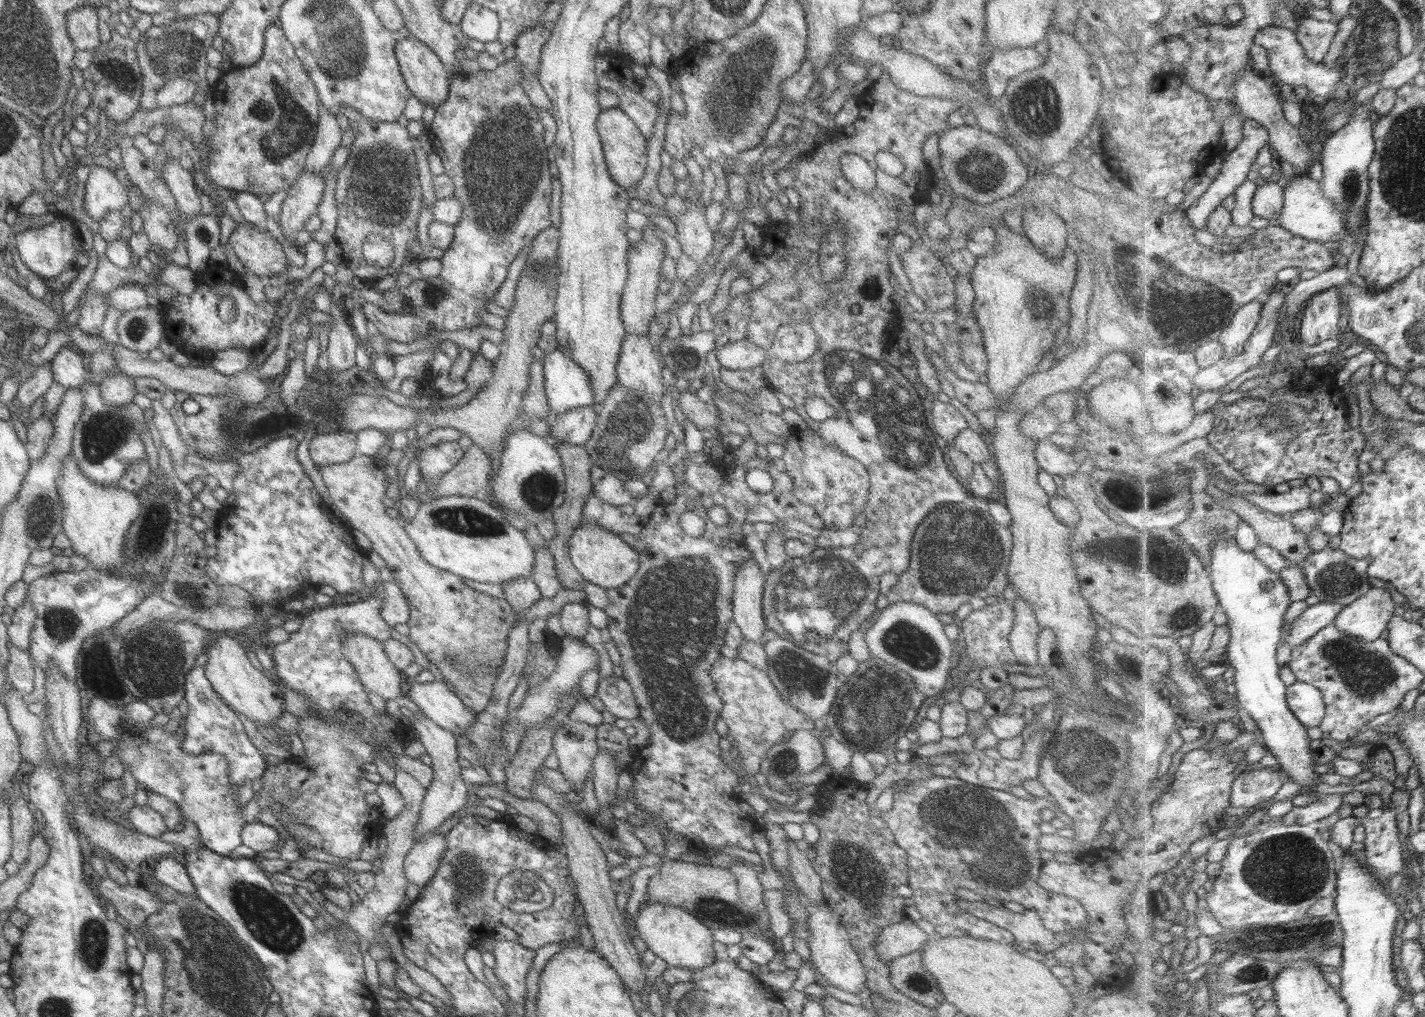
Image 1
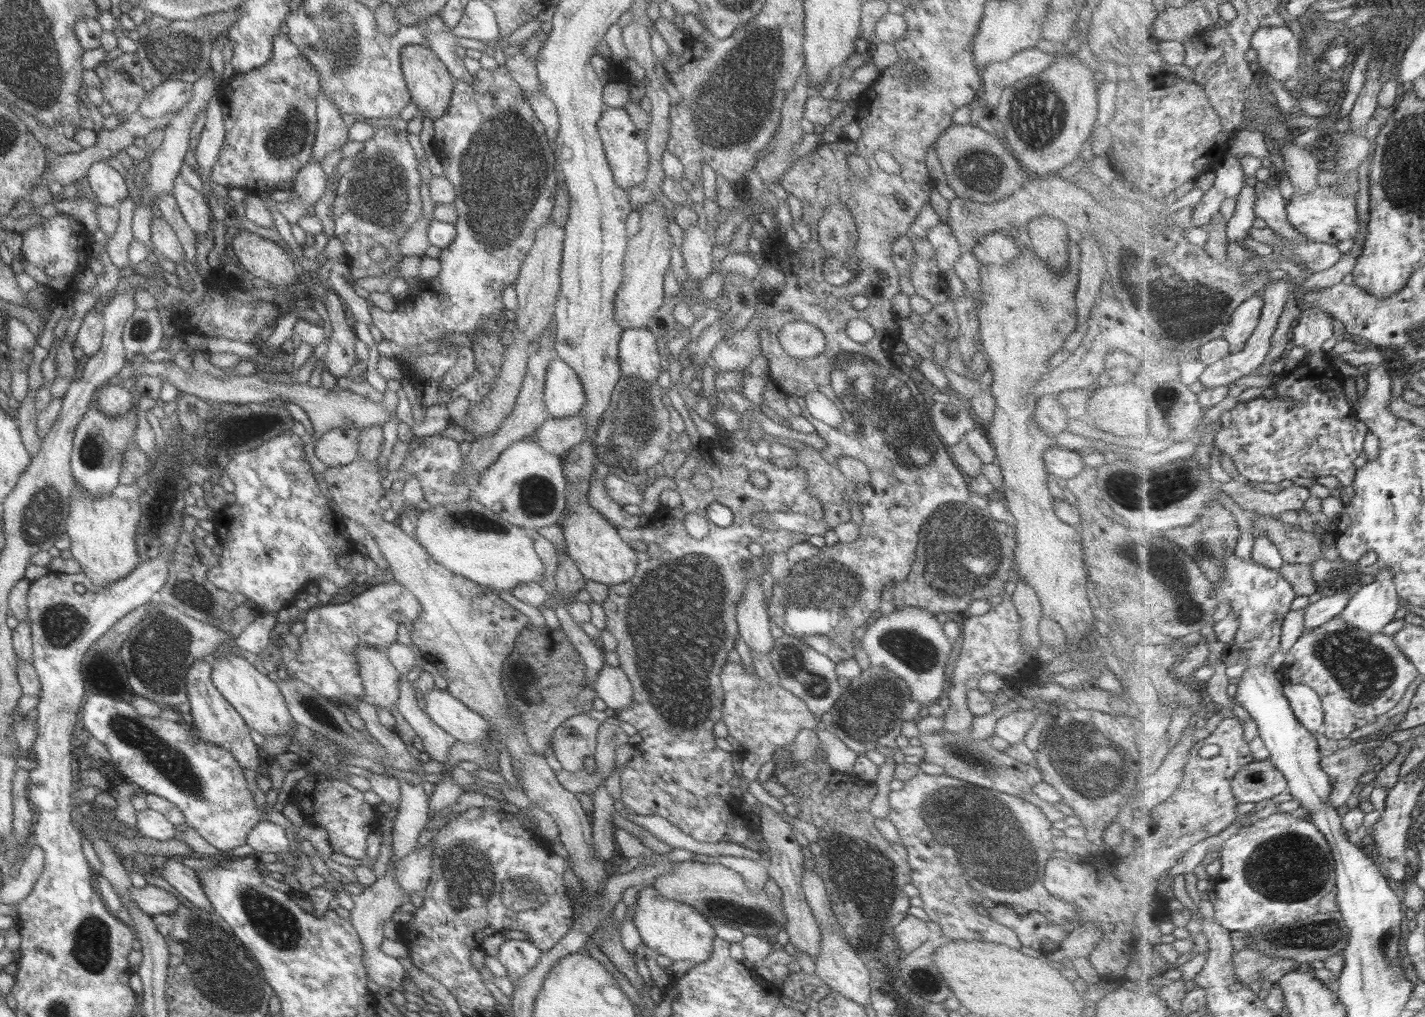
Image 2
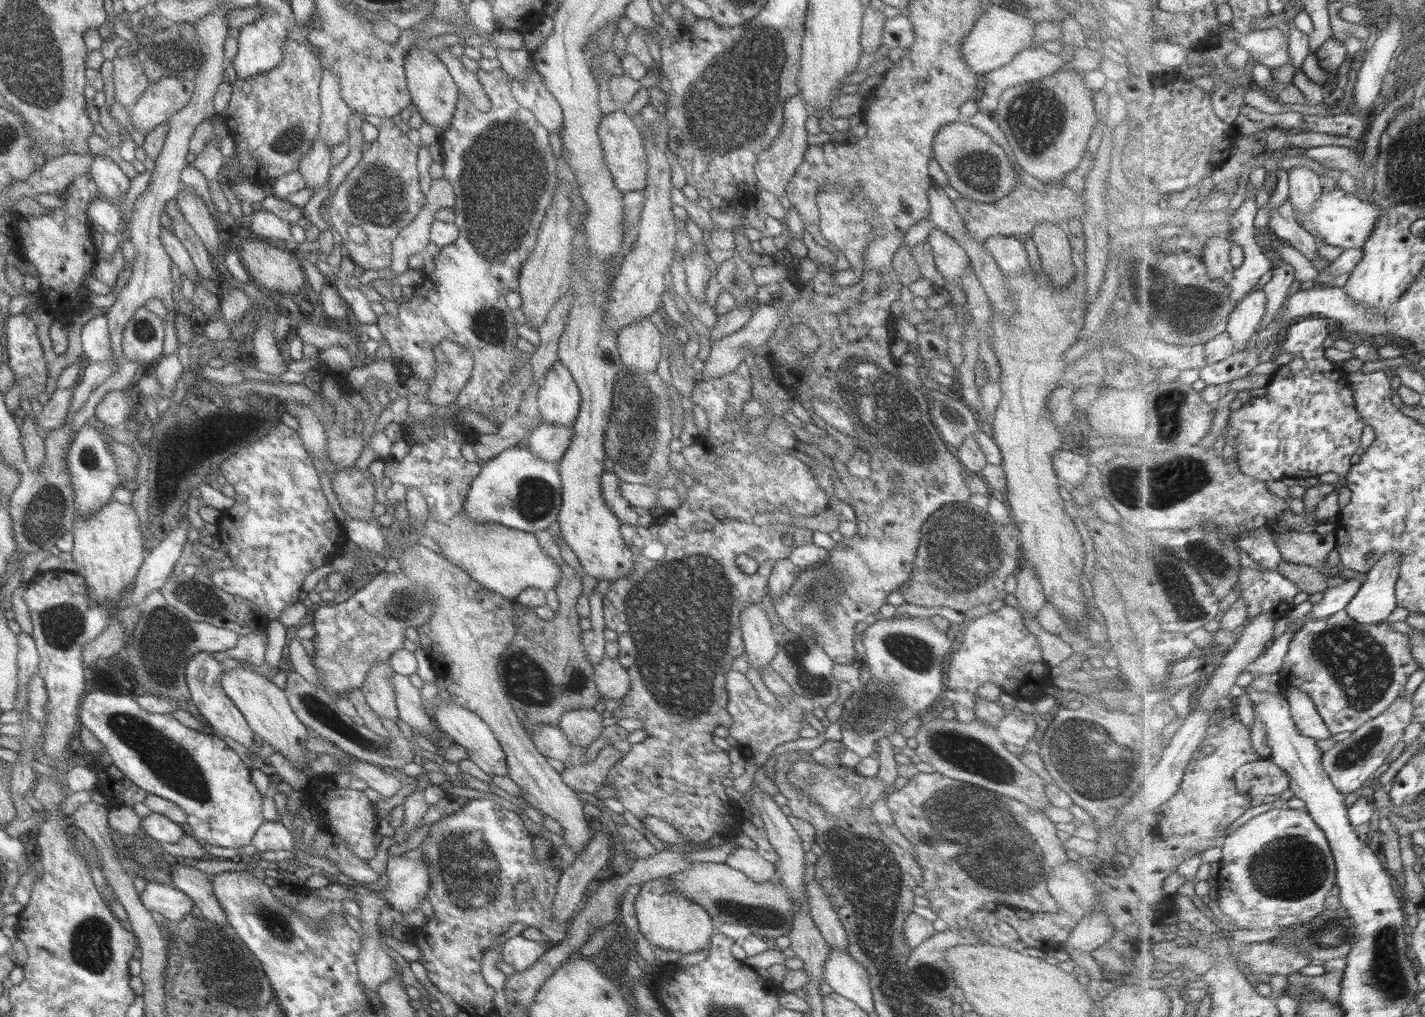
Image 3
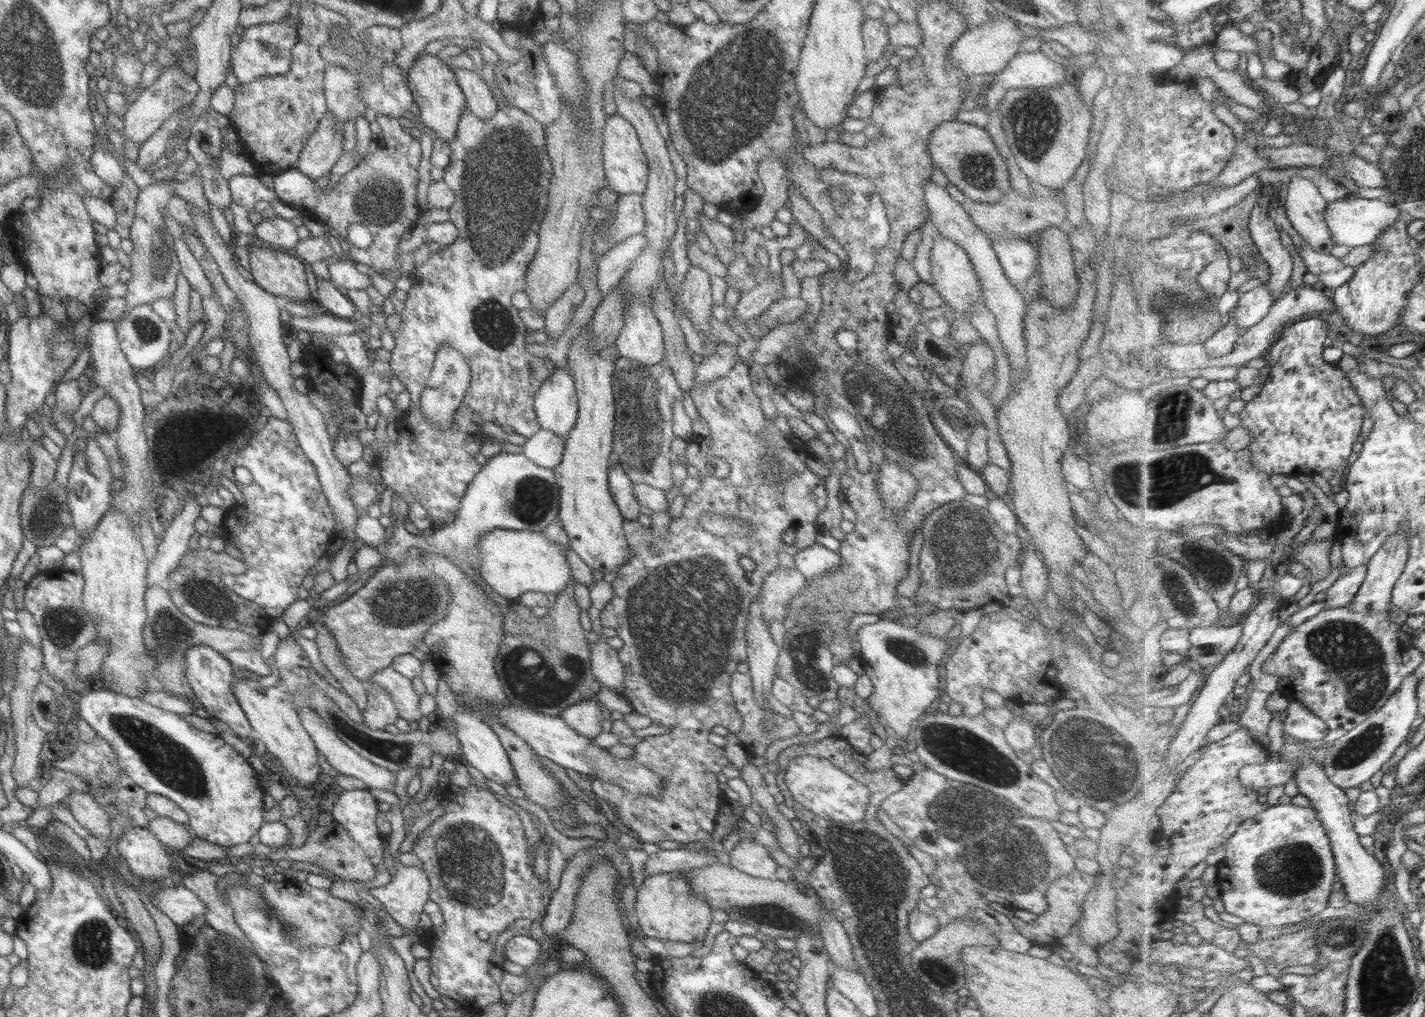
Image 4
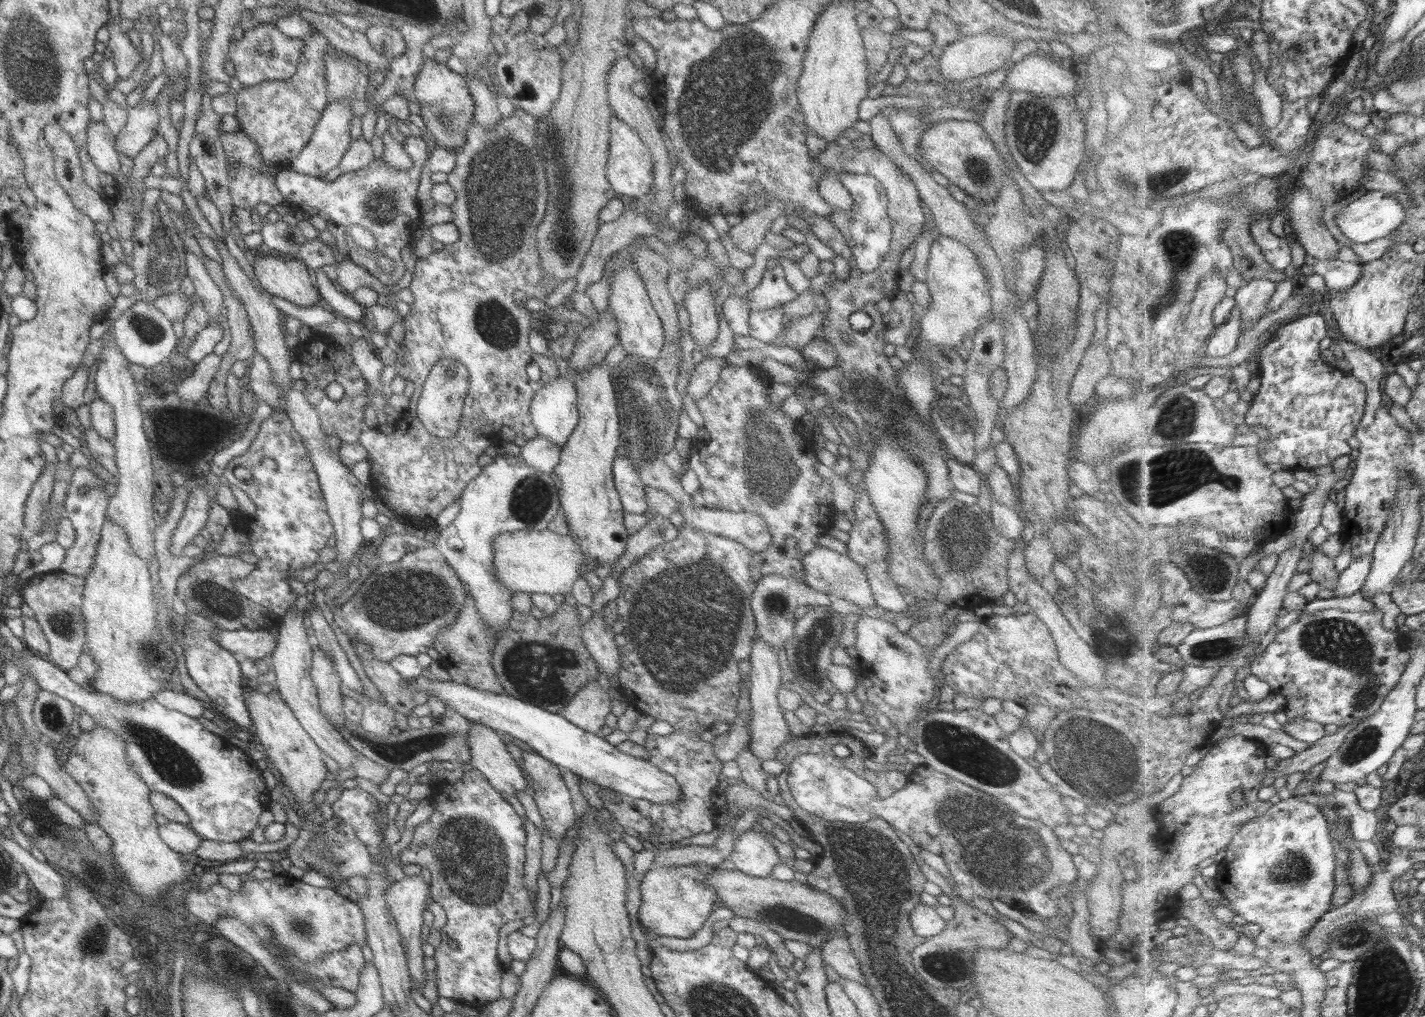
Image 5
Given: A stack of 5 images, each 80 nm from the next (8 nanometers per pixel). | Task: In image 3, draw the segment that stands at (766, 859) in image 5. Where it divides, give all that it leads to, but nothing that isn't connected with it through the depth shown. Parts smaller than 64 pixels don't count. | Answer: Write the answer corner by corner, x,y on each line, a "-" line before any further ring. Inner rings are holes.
737,847
727,855
724,863
729,865
729,868
742,872
749,877
749,880
756,883
773,881
776,877
774,864
765,861
756,850

